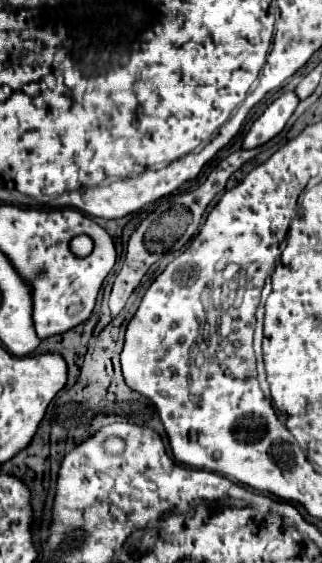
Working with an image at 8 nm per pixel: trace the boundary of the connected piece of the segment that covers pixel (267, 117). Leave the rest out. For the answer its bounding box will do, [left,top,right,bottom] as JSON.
[243,91,299,149]

